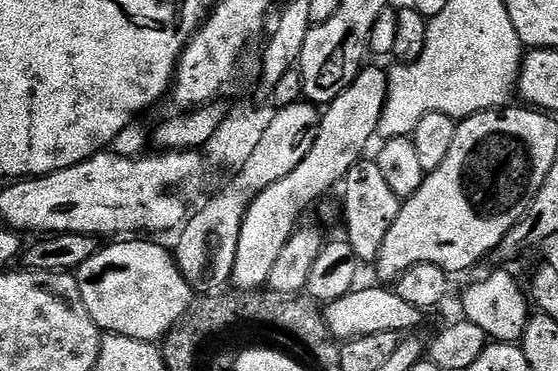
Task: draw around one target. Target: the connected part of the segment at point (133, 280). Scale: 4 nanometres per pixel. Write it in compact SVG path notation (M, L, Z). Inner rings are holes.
M125 238L120 242L109 242L106 246L98 247L94 256L87 258L87 262L83 262L83 266L76 269L75 275L77 285L79 286L79 294L83 298L83 306L87 306L87 314L91 314L91 318L105 334L116 334L118 336L126 336L127 338L135 338L136 340L148 340L150 342L160 341L172 330L174 326L179 324L184 316L192 309L195 303L195 289L191 287L183 278L183 274L177 265L177 257L172 251L169 252L161 244L152 244L149 238Z

